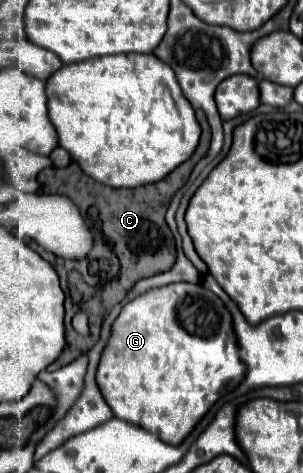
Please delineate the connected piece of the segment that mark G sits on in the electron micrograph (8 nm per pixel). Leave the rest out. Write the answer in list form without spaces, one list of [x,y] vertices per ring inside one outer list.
[[[167,284],[127,302],[111,326],[111,336],[101,352],[95,380],[109,408],[119,420],[155,432],[167,444],[179,444],[217,402],[223,388],[241,382],[245,368],[239,360],[231,314],[223,302],[201,284]]]

